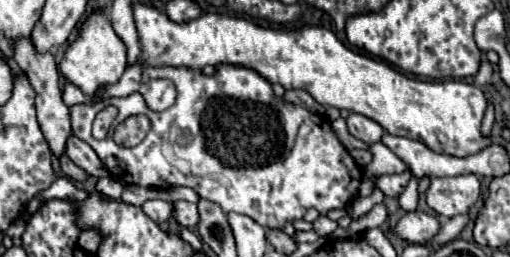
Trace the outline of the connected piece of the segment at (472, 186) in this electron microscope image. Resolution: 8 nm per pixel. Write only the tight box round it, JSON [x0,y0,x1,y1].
[427,174,481,218]

